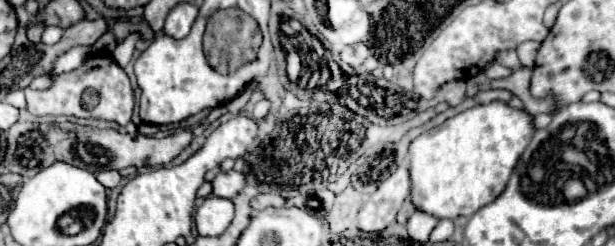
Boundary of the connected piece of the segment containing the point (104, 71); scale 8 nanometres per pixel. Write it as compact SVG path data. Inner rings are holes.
M93 54L79 68L69 74L55 78L55 84L49 90L31 90L25 88L27 110L35 116L47 114L67 114L77 118L103 118L113 120L125 126L133 114L133 88L131 80L123 68L115 64L109 54Z

